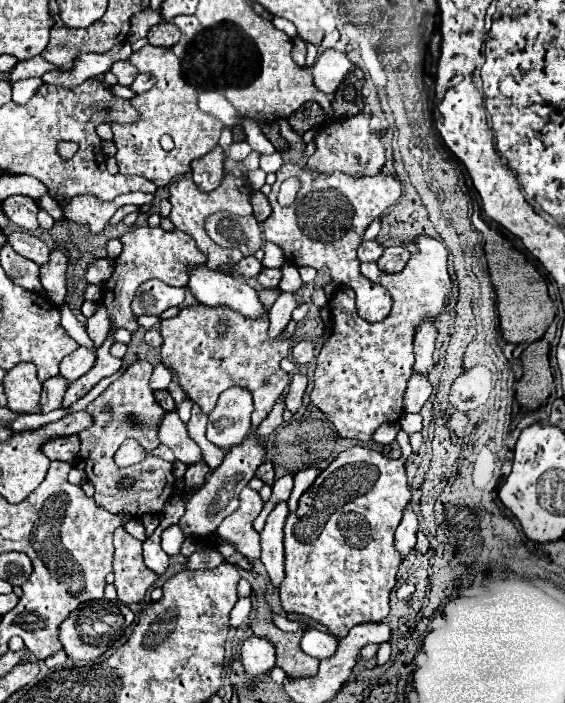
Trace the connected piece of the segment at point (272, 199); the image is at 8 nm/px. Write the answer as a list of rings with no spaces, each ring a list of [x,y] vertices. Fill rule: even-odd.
[[[284,164],[276,172],[276,182],[268,196],[272,214],[262,224],[264,236],[268,242],[274,242],[282,248],[288,264],[312,266],[316,270],[328,266],[334,284],[346,284],[356,292],[358,314],[368,322],[380,322],[388,316],[392,308],[392,300],[380,284],[374,284],[360,274],[356,248],[360,246],[362,242],[360,238],[364,230],[370,226],[370,222],[382,216],[390,206],[394,206],[400,194],[402,194],[400,182],[386,172],[380,172],[372,178],[370,176],[354,178],[342,172],[310,176],[310,172],[298,164]],[[286,178],[298,178],[300,190],[294,204],[280,206],[276,196],[280,184]]]

